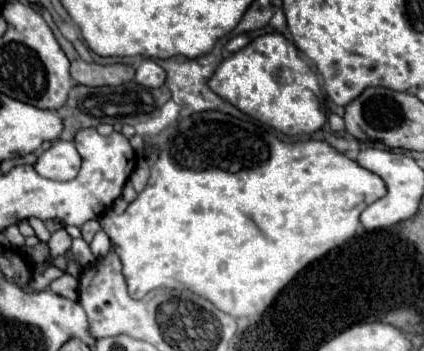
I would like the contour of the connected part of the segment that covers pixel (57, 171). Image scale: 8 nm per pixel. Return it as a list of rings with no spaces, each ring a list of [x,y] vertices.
[[[57,140],[51,148],[43,150],[35,162],[35,172],[49,180],[71,180],[77,176],[81,166],[81,156],[73,142]]]

